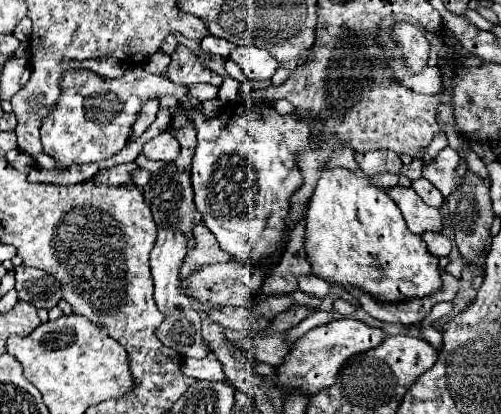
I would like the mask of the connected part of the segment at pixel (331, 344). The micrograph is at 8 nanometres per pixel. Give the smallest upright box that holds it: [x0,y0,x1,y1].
[277,318,387,396]

